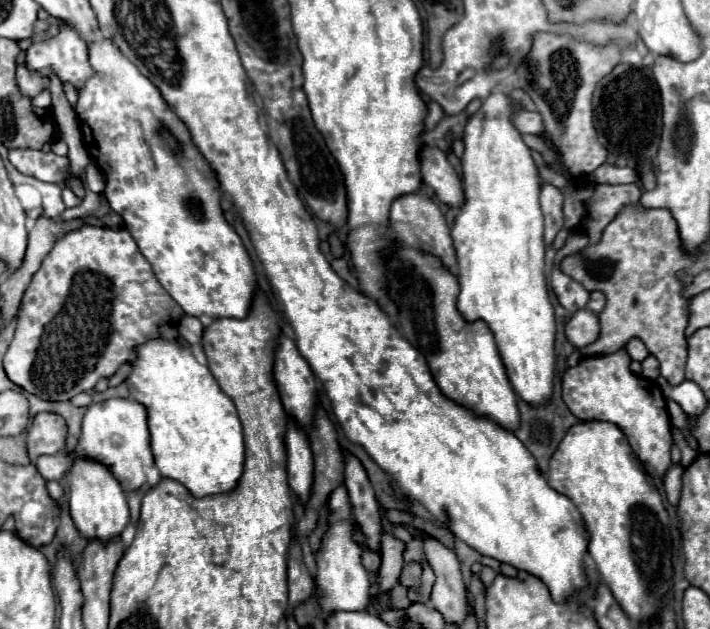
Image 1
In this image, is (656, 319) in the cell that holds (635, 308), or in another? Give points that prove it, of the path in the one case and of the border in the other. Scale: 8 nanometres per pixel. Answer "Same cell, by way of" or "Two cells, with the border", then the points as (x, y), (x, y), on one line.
Same cell, by way of (644, 315)

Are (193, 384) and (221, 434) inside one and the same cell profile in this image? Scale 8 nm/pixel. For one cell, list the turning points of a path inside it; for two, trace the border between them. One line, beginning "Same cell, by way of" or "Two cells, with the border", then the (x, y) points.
Same cell, by way of (221, 433)

